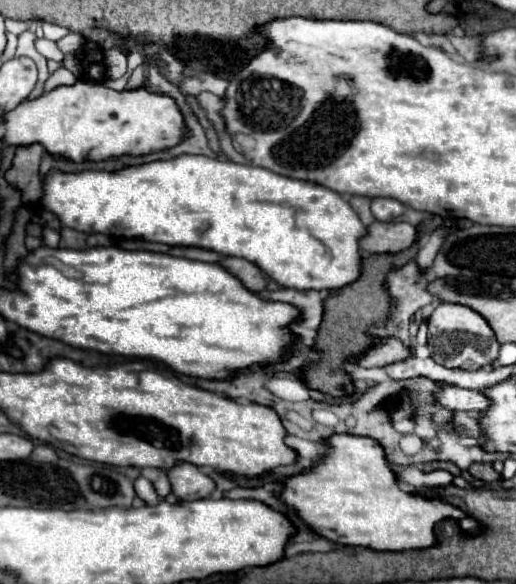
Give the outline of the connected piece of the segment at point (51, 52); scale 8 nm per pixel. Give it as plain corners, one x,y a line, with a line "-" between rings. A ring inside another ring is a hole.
48,39
38,41
38,51
50,61
62,61
64,59
64,53
58,49
58,45
54,41
48,41

